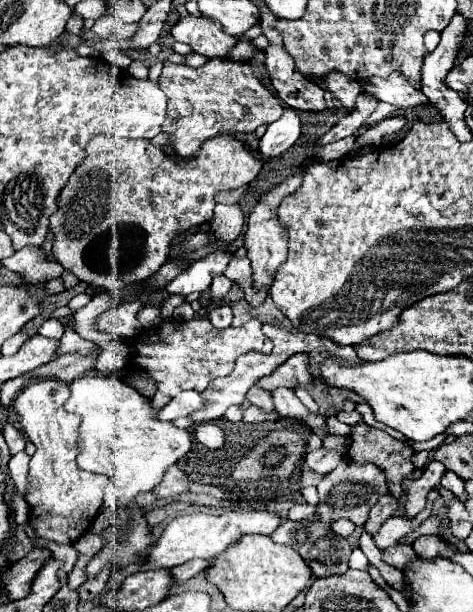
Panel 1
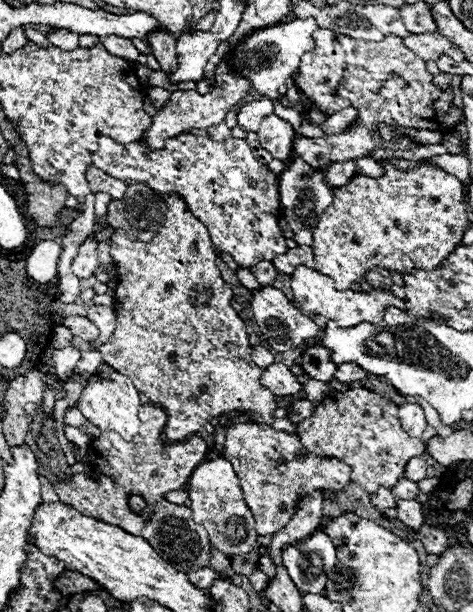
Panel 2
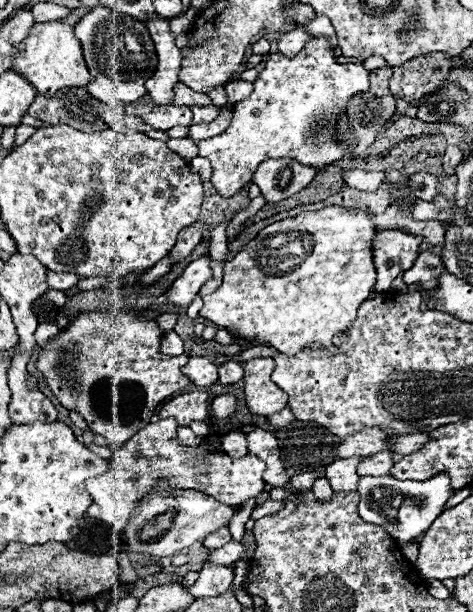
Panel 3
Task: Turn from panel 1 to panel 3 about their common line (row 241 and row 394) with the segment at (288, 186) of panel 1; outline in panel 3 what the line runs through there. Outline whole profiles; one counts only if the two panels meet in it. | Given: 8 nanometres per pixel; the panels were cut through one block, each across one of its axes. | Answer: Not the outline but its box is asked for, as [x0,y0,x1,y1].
[246,358,288,416]

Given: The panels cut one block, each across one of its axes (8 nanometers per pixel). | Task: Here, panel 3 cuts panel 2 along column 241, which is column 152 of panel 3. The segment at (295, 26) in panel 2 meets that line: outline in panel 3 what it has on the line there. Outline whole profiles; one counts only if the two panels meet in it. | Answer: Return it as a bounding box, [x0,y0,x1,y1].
[76,6,158,104]

